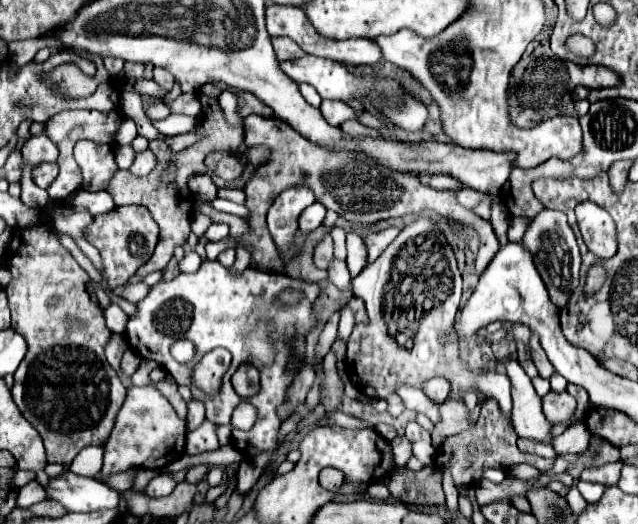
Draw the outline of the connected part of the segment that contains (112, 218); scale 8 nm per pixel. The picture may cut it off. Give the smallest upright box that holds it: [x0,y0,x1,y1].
[86,205,158,289]

